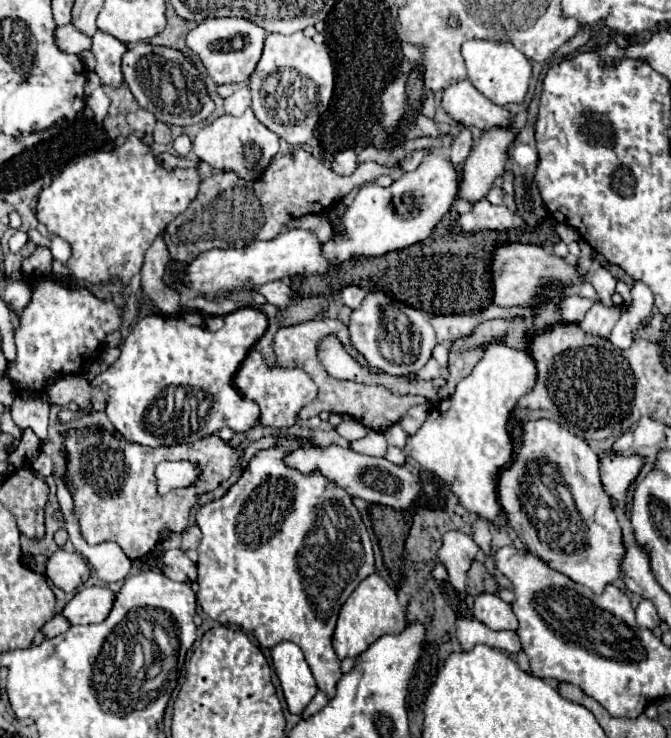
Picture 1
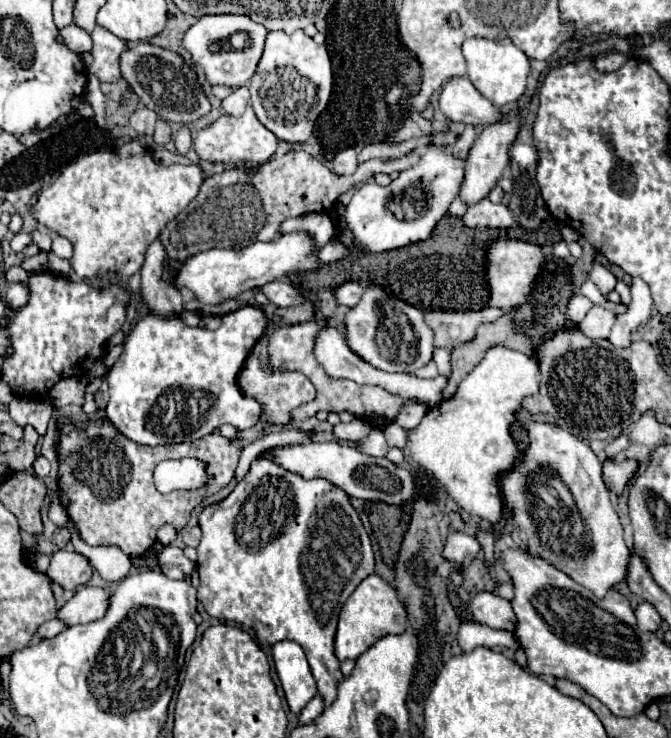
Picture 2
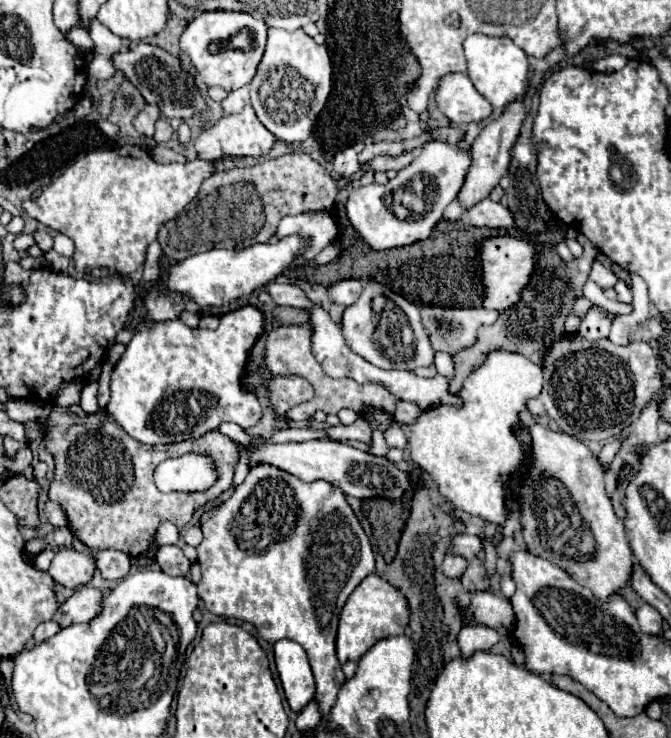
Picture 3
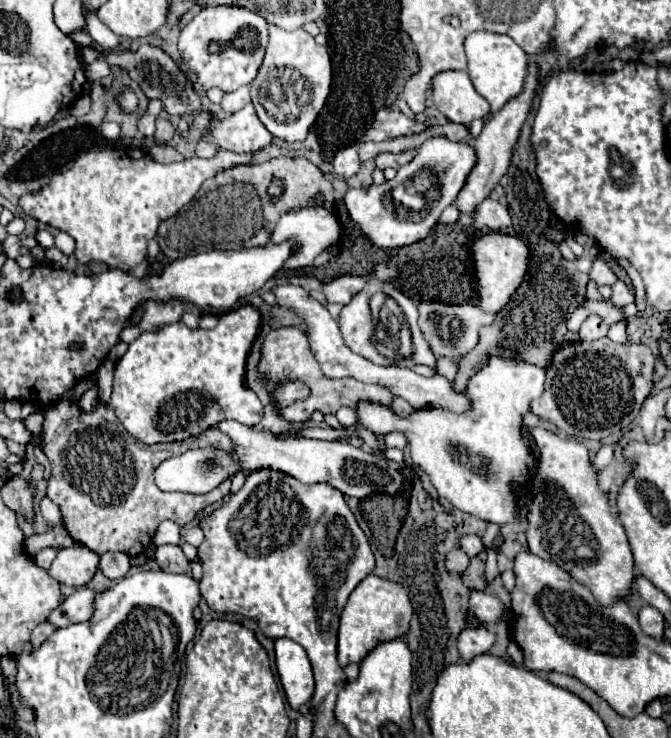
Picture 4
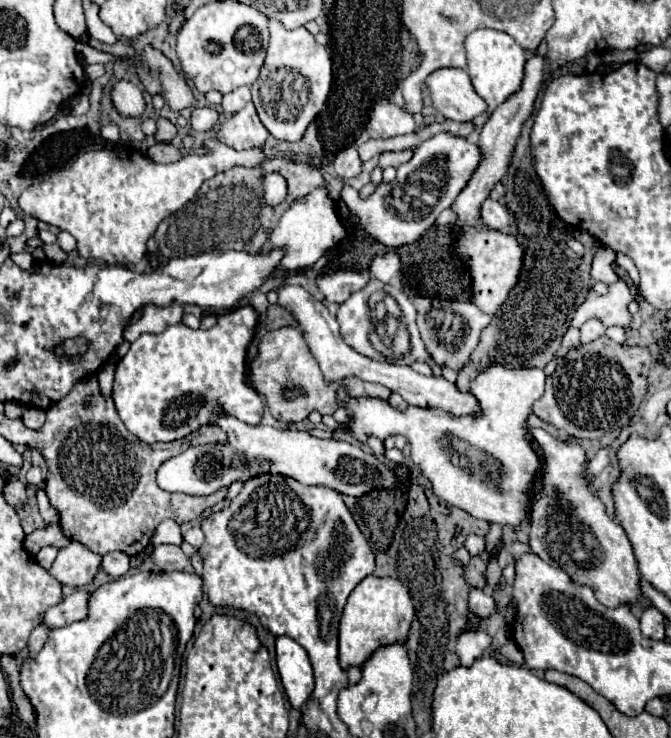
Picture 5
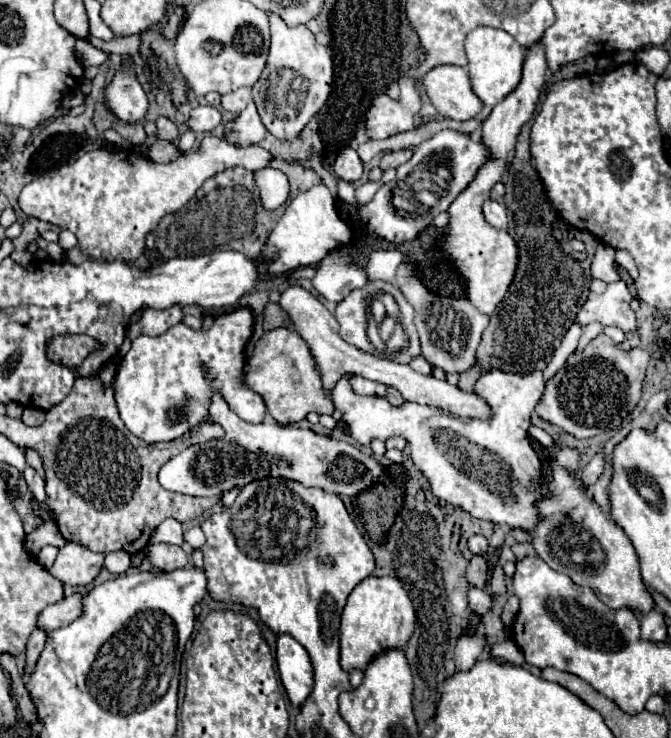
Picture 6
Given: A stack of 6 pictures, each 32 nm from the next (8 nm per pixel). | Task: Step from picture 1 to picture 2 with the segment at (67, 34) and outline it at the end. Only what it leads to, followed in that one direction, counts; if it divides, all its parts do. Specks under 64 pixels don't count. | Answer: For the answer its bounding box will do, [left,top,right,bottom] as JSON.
[60,24,92,54]

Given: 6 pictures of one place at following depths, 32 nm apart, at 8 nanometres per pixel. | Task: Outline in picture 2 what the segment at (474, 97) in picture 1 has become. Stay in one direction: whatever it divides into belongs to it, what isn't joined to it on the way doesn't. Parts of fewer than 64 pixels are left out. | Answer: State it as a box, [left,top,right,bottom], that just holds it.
[440,78,504,126]

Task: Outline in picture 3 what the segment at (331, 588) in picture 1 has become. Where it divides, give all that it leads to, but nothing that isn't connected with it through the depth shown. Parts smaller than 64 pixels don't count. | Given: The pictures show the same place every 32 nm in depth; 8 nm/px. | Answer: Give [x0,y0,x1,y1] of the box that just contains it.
[198,464,374,716]

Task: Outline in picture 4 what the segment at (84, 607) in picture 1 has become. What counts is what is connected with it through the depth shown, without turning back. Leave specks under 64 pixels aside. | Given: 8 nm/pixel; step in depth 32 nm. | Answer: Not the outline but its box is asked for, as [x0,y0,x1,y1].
[50,586,96,628]

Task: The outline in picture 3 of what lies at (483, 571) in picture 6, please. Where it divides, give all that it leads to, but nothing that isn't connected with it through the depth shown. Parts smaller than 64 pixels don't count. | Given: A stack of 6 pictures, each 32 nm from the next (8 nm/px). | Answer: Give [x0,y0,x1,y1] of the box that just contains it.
[460,558,490,592]

